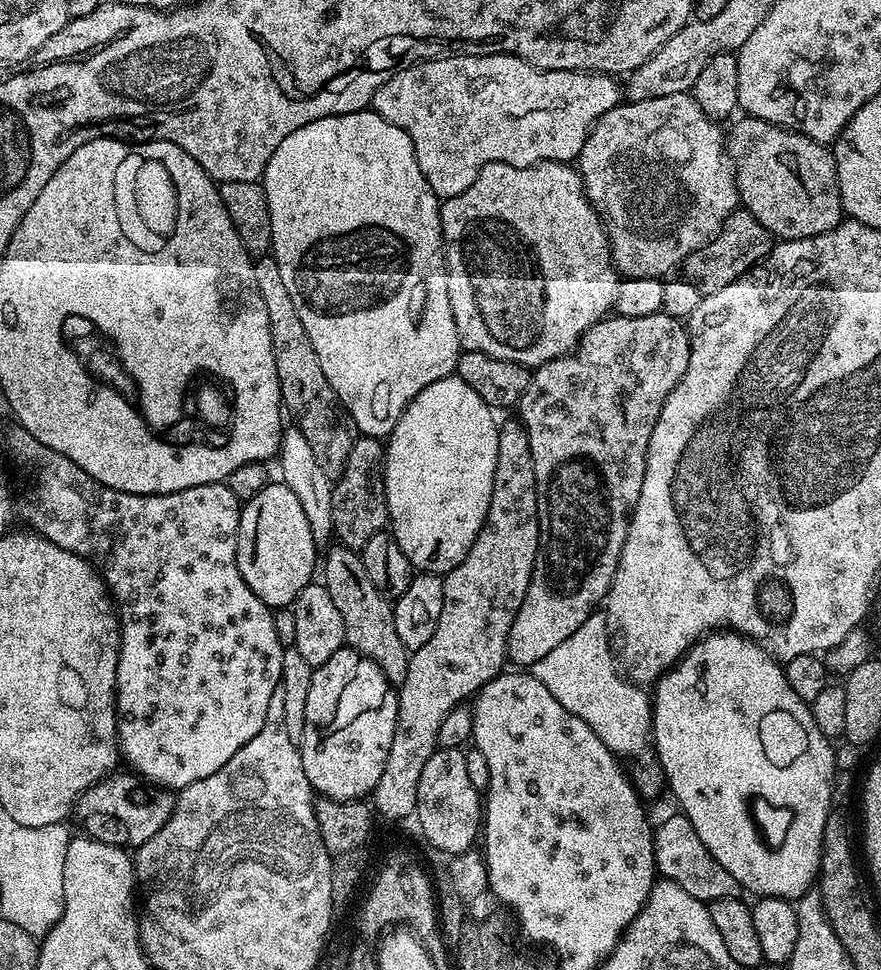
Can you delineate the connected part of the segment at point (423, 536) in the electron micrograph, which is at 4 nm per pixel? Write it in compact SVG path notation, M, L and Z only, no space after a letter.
M453 374L426 386L426 390L419 392L400 415L400 421L394 426L394 430L386 437L386 447L384 450L384 493L386 494L386 506L388 507L388 522L390 525L390 535L398 542L402 554L412 563L413 569L420 574L446 574L450 570L457 568L466 558L470 546L474 546L474 538L482 530L484 520L488 516L488 507L492 497L492 487L494 486L494 470L498 462L498 420L495 420L493 409L489 408L466 382L462 382L459 376Z

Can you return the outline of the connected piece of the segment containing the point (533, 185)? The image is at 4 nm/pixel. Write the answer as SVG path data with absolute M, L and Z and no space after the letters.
M568 162L535 164L529 168L519 168L509 164L488 164L474 178L474 182L462 194L451 196L440 205L440 225L444 235L444 265L448 267L448 293L450 310L454 314L454 326L458 330L460 347L465 352L481 352L494 358L522 364L535 370L541 364L559 356L565 356L580 343L582 334L590 330L598 321L605 319L615 309L622 277L612 263L612 248L608 244L608 231L604 228L596 207L588 201L584 183L579 171Z

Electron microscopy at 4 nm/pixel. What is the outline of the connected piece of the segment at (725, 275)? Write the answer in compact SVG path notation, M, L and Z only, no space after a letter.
M737 210L728 217L727 224L713 240L685 258L682 276L702 294L722 290L722 286L730 286L730 282L739 280L753 271L767 257L769 251L770 234L762 226L762 222L758 222L754 214Z

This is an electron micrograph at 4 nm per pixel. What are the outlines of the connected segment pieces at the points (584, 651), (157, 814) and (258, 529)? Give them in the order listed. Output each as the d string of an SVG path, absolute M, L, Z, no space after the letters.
M600 610L592 613L566 641L559 643L549 654L530 666L530 674L536 678L561 702L592 730L604 745L619 757L638 756L648 747L651 735L652 707L648 694L641 687L626 679L620 671L618 661L612 651L611 636L608 633L607 615Z
M123 771L105 775L78 796L74 805L74 816L75 819L84 820L83 835L103 844L112 844L115 848L127 846L135 850L150 842L150 838L154 838L154 834L162 830L172 813L174 796L171 791L131 771Z
M270 482L241 507L236 535L236 561L246 586L250 586L252 593L273 610L291 606L302 589L313 583L312 571L315 568L317 571L318 568L318 547L311 537L310 523L306 522L305 511L302 510L297 495L283 482Z

